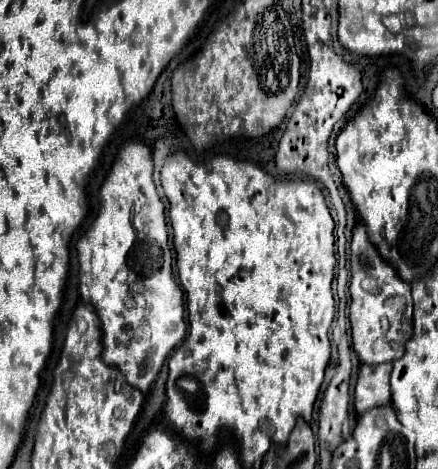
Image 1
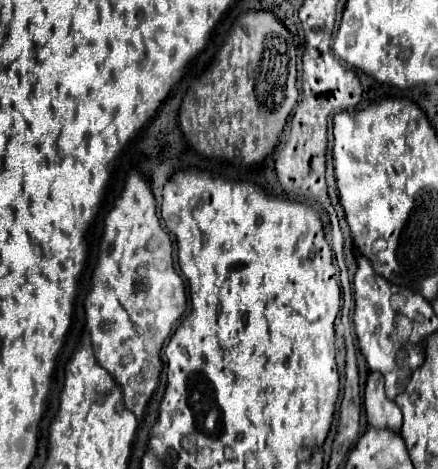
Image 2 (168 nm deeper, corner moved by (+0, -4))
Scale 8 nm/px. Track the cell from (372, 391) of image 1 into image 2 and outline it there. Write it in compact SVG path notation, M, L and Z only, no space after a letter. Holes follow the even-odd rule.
M372 372L368 376L366 392L364 392L364 408L366 408L366 418L368 418L370 426L400 432L402 412L396 406L396 402L386 398L384 378L380 372Z

